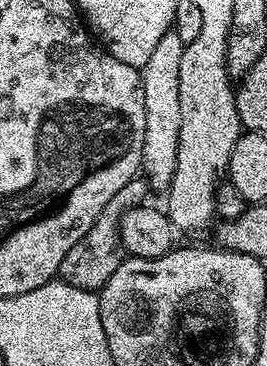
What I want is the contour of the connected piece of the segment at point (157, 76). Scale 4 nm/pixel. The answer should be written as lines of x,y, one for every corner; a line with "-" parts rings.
172,30
157,42
153,54
149,54
149,62
141,70
143,89
145,90
145,142
141,146
141,172
159,194
166,193
171,185
173,170
177,166
177,142
181,134
181,97
178,72
181,70
181,54
183,53
181,38

